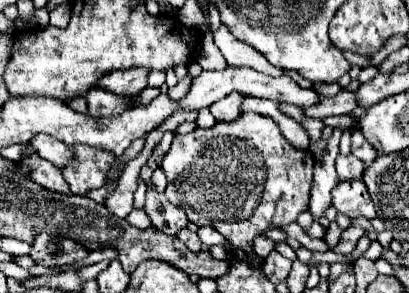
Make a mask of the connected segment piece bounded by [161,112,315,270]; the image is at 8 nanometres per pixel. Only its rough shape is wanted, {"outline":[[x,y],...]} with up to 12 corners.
{"outline":[[271,116],[175,134],[167,196],[259,270],[315,158]]}

